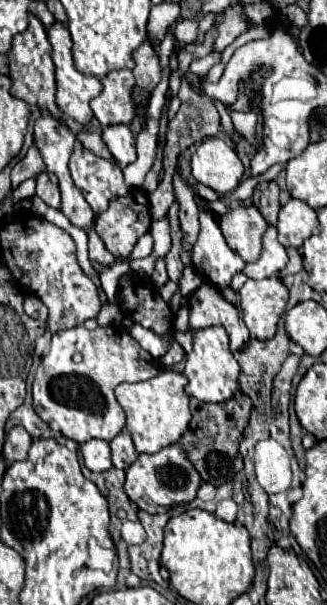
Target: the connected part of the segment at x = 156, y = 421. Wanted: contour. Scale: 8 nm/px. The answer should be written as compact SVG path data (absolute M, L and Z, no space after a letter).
M161 369L157 377L147 381L117 385L115 397L127 415L127 431L131 433L135 449L139 453L157 453L161 447L179 443L191 421L185 385L185 375L171 369Z

